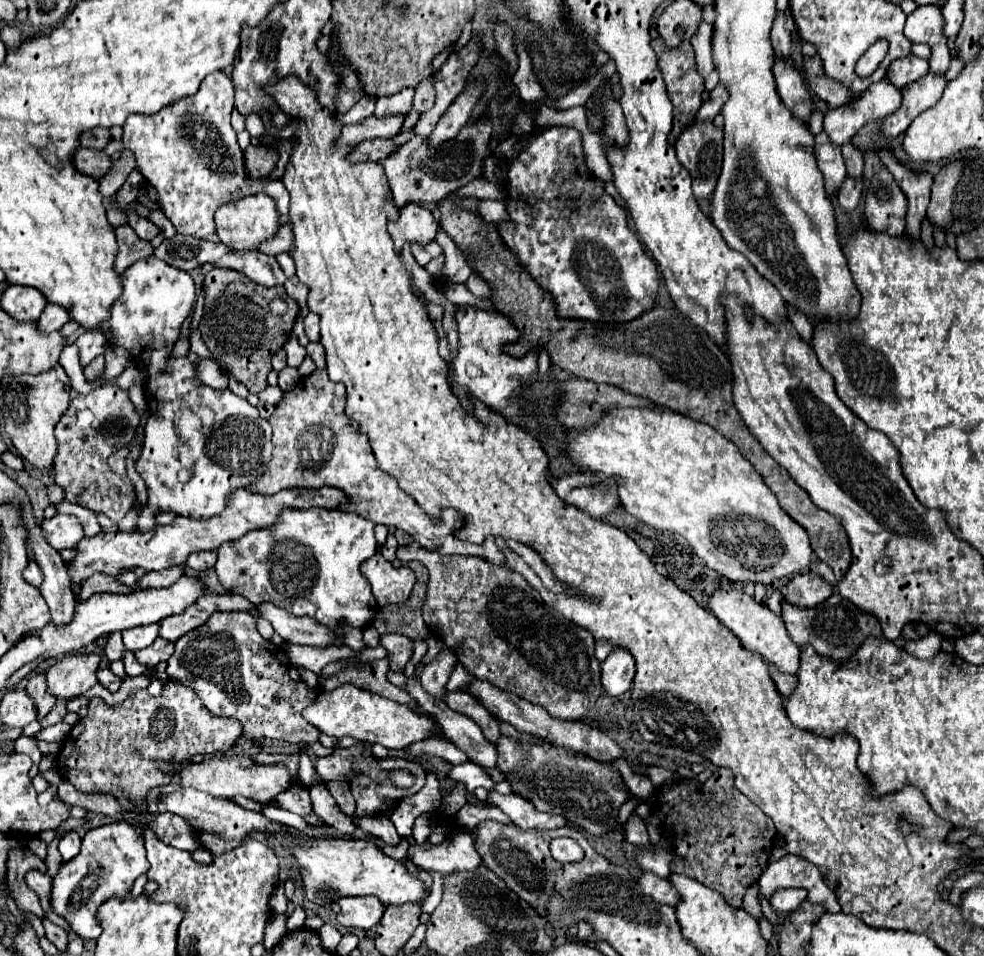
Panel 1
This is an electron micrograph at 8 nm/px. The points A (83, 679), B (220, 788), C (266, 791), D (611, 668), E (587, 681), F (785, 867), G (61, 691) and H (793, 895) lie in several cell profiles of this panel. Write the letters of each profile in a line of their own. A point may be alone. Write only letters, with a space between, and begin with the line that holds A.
A G
B C
D
E
F
H

